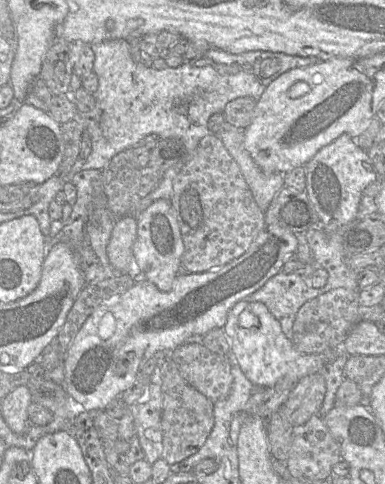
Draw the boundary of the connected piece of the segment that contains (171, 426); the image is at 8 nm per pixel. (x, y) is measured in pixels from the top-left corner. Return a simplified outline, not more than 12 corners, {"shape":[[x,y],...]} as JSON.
{"shape":[[171,359],[152,383],[163,395],[161,458],[195,454],[214,426],[214,403]]}

